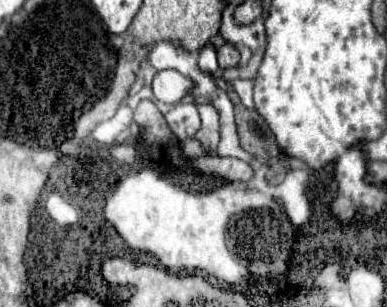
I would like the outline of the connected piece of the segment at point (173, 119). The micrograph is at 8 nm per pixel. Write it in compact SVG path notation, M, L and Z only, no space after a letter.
M188 101L174 105L166 113L166 121L168 121L170 129L176 133L176 137L180 141L190 139L198 131L198 125L200 125L200 117L198 117L196 105L194 103L188 103Z

